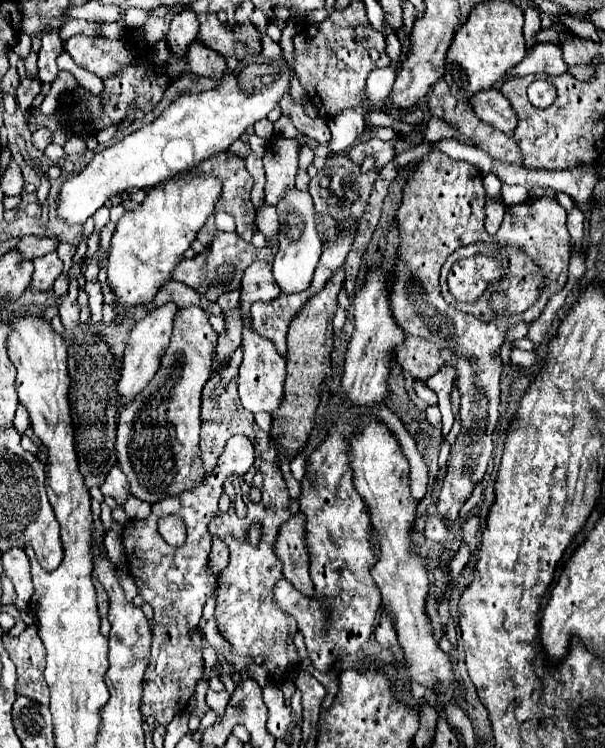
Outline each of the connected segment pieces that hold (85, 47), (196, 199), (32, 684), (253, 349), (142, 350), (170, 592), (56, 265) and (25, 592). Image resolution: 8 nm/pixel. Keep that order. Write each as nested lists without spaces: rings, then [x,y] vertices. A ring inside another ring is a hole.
[[[73,35],[65,43],[65,51],[73,57],[73,61],[95,73],[101,79],[117,73],[117,69],[125,67],[125,63],[133,61],[133,49],[123,39],[101,39],[87,35]]]
[[[187,173],[185,177],[167,179],[159,185],[149,187],[143,203],[119,219],[115,235],[111,239],[111,255],[107,259],[107,275],[109,275],[111,289],[117,297],[117,307],[125,309],[125,315],[119,315],[121,319],[129,317],[131,307],[143,309],[145,305],[149,305],[153,301],[153,297],[157,295],[157,291],[161,289],[161,285],[167,279],[171,279],[171,271],[183,259],[183,253],[189,249],[189,243],[195,239],[201,225],[205,225],[207,217],[213,213],[219,193],[221,193],[221,179],[217,179],[213,175],[203,175],[203,173],[201,175]]]
[[[27,627],[19,637],[5,635],[3,645],[17,667],[17,693],[49,705],[49,687],[43,679],[47,651],[37,635],[37,627]]]
[[[243,327],[243,361],[239,367],[239,397],[247,411],[267,411],[271,415],[277,413],[277,409],[283,403],[283,385],[285,385],[285,359],[277,355],[275,347],[267,343],[261,335],[253,331],[253,327]]]
[[[165,303],[153,311],[149,311],[147,315],[143,315],[129,337],[129,343],[125,347],[125,357],[123,357],[123,367],[121,367],[121,379],[117,383],[117,393],[119,393],[119,411],[133,401],[133,397],[137,393],[141,393],[145,389],[145,385],[153,379],[153,375],[157,373],[159,361],[165,355],[167,347],[169,347],[169,337],[171,337],[171,329],[173,329],[173,319],[177,315],[179,307],[175,303]]]
[[[233,435],[225,445],[213,475],[205,479],[203,487],[197,487],[177,497],[163,499],[161,503],[153,503],[151,515],[147,519],[141,521],[131,519],[123,529],[123,545],[131,577],[139,587],[139,595],[155,611],[153,655],[145,671],[141,713],[145,717],[157,719],[161,725],[169,725],[169,721],[187,707],[197,683],[203,677],[201,651],[193,643],[181,643],[181,641],[191,639],[191,629],[197,629],[205,601],[219,587],[219,573],[207,571],[211,555],[211,533],[207,527],[211,519],[219,515],[217,503],[223,493],[223,481],[233,473],[247,473],[251,465],[253,465],[251,441],[245,435]],[[173,503],[179,503],[177,505],[179,511],[171,511]],[[169,513],[179,513],[187,525],[187,541],[183,547],[167,545],[157,531],[157,519]]]
[[[49,253],[43,257],[37,257],[33,261],[35,271],[33,271],[33,281],[31,285],[39,291],[51,291],[55,279],[61,275],[63,271],[63,261],[57,257],[57,253]]]
[[[13,547],[7,553],[3,553],[3,569],[5,575],[13,581],[17,591],[17,609],[27,607],[31,595],[33,595],[33,583],[29,573],[29,557],[21,547]]]

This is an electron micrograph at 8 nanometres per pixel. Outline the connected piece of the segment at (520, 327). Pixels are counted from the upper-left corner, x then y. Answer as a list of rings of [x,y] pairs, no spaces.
[[[517,323],[517,325],[509,327],[507,333],[505,333],[505,343],[507,341],[517,341],[517,339],[525,337],[527,335],[527,329],[529,329],[529,323]]]

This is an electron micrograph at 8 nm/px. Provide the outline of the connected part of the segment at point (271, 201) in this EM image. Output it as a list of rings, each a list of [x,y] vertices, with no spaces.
[[[275,137],[267,145],[267,155],[263,155],[267,185],[265,185],[265,205],[277,205],[281,195],[295,185],[295,175],[299,169],[299,143],[285,137]]]

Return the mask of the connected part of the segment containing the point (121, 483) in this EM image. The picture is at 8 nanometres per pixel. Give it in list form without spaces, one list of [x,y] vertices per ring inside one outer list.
[[[117,465],[109,471],[105,483],[101,485],[101,493],[107,497],[113,497],[117,505],[125,505],[125,501],[129,499],[129,481]]]

